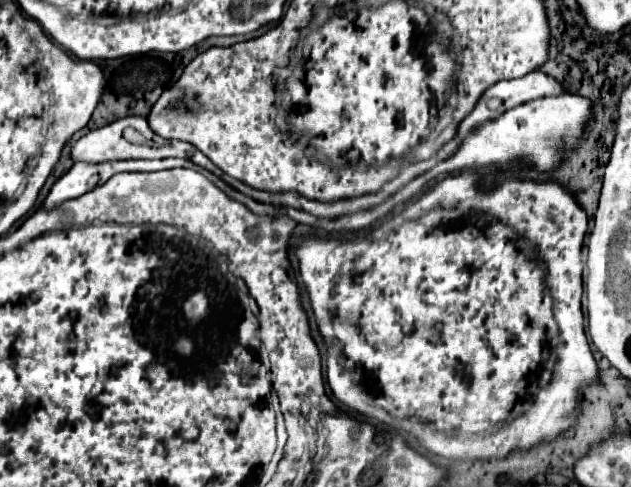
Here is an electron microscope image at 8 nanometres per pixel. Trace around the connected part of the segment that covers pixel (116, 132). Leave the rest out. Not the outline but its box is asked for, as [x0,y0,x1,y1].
[70,117,224,177]

